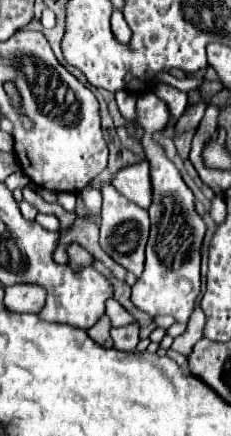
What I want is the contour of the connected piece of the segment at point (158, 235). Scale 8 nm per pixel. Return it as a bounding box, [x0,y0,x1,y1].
[131,135,207,323]

